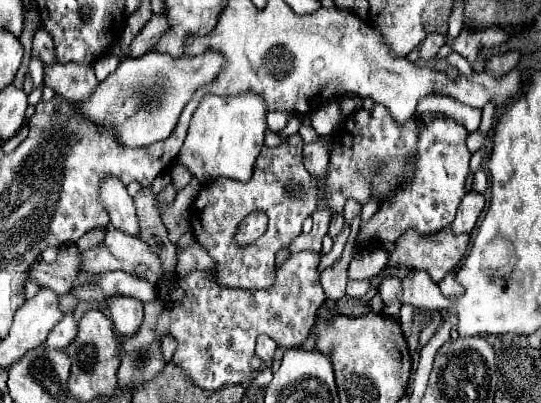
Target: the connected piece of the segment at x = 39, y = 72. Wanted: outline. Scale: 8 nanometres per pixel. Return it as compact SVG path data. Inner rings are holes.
M31 58L31 64L29 64L29 70L27 70L27 74L25 74L25 86L23 86L23 90L29 94L33 88L37 88L37 86L41 86L41 82L43 82L43 72L45 72L45 64L41 62L41 58Z

